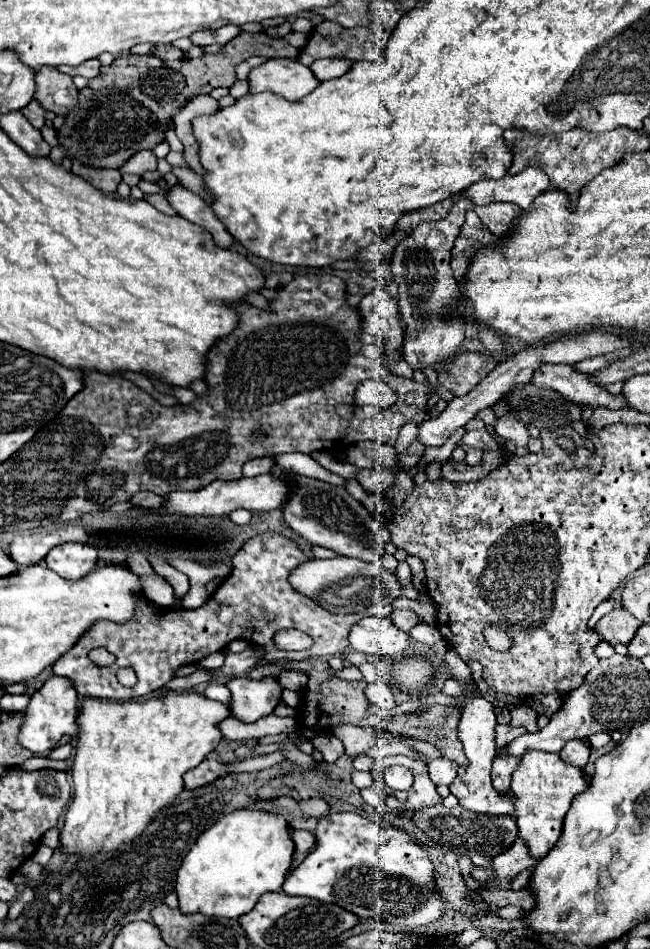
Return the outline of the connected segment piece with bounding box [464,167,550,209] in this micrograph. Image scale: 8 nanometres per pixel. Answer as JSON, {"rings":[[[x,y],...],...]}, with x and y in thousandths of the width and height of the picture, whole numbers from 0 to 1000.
{"rings":[[[812,176],[806,182],[778,184],[772,189],[745,189],[714,201],[726,216],[754,216],[757,212],[791,214],[800,220],[812,220],[818,212],[846,197],[843,184],[834,178]]]}

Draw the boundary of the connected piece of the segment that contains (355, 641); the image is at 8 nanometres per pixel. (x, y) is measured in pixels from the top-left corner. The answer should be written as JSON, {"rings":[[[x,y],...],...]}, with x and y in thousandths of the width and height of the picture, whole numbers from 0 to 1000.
{"rings":[[[560,650],[538,663],[538,682],[560,690],[618,692],[628,684],[628,669],[615,665],[600,650]]]}

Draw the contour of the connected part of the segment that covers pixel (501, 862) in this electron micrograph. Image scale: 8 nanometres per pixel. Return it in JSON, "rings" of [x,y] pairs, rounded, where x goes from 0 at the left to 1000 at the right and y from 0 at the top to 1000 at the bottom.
{"rings":[[[797,884],[778,899],[769,899],[760,903],[760,916],[742,916],[742,914],[729,914],[726,922],[735,928],[772,928],[772,930],[785,930],[788,924],[794,924],[800,918],[806,916],[818,916],[828,911],[828,905],[818,903],[812,899],[812,890]]]}

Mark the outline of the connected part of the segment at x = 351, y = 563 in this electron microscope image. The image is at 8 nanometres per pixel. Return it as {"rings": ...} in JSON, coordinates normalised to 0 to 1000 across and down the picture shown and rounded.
{"rings":[[[535,587],[477,589],[449,602],[443,612],[462,627],[471,627],[508,646],[551,646],[575,635],[603,635],[615,629],[615,614],[600,602],[588,595]]]}

